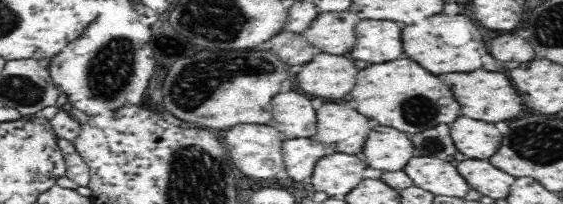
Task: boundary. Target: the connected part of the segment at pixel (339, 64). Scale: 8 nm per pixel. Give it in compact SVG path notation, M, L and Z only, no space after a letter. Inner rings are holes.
M319 53L313 57L313 61L303 65L303 69L297 73L297 81L299 87L311 95L341 99L353 89L357 71L359 69L351 59Z

